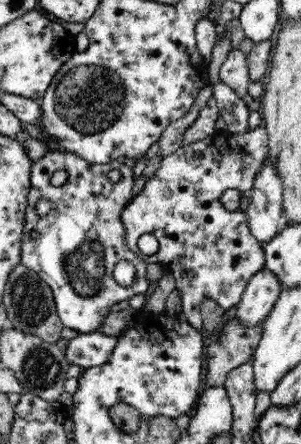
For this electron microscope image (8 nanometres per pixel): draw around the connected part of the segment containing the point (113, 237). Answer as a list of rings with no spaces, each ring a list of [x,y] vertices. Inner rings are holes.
[[[59,151],[47,152],[30,167],[30,188],[28,202],[23,218],[21,236],[21,263],[32,270],[51,288],[59,319],[65,327],[75,329],[77,333],[97,332],[107,314],[115,308],[119,301],[128,300],[136,293],[144,293],[150,283],[147,278],[145,260],[136,255],[126,243],[126,231],[120,220],[121,211],[133,197],[135,174],[133,165],[122,159],[103,164],[87,163],[72,153]],[[57,171],[67,173],[65,183],[55,186],[51,179]],[[111,171],[119,171],[121,178],[113,182],[109,178]],[[39,199],[51,201],[52,210],[45,217],[35,214],[35,203]],[[127,260],[136,269],[135,281],[131,287],[121,287],[114,278],[113,270],[118,261]]]

